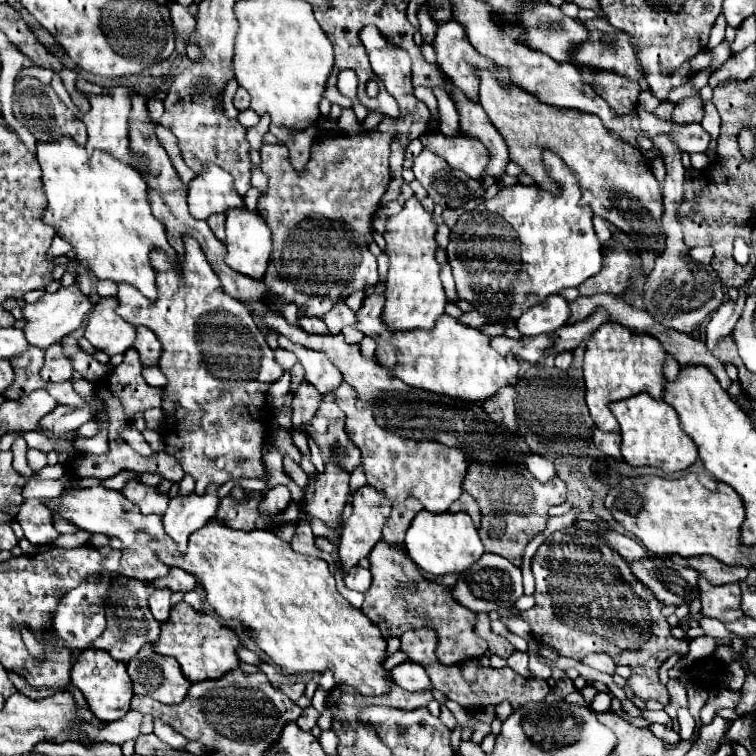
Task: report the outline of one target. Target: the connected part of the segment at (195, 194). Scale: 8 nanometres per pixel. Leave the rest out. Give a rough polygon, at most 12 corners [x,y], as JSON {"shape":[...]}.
{"shape":[[213,163],[189,181],[195,219],[245,205],[233,177]]}

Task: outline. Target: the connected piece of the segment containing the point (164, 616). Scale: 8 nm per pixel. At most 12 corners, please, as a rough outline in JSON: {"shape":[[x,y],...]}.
{"shape":[[169,589],[149,595],[149,609],[159,623],[169,619]]}

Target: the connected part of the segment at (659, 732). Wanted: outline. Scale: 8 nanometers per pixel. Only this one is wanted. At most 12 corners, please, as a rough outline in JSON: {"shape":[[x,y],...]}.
{"shape":[[650,723],[655,736],[668,743],[678,743],[680,736],[666,725]]}

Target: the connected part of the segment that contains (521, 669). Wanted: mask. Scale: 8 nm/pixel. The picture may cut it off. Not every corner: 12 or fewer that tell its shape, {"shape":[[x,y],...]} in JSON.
{"shape":[[515,651],[507,665],[523,675],[529,677],[527,669],[527,653]]}

